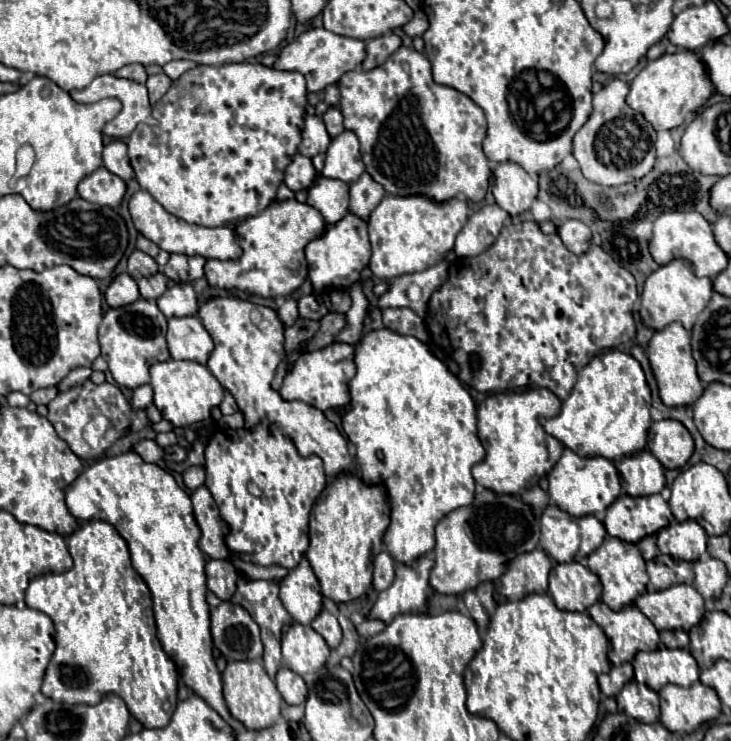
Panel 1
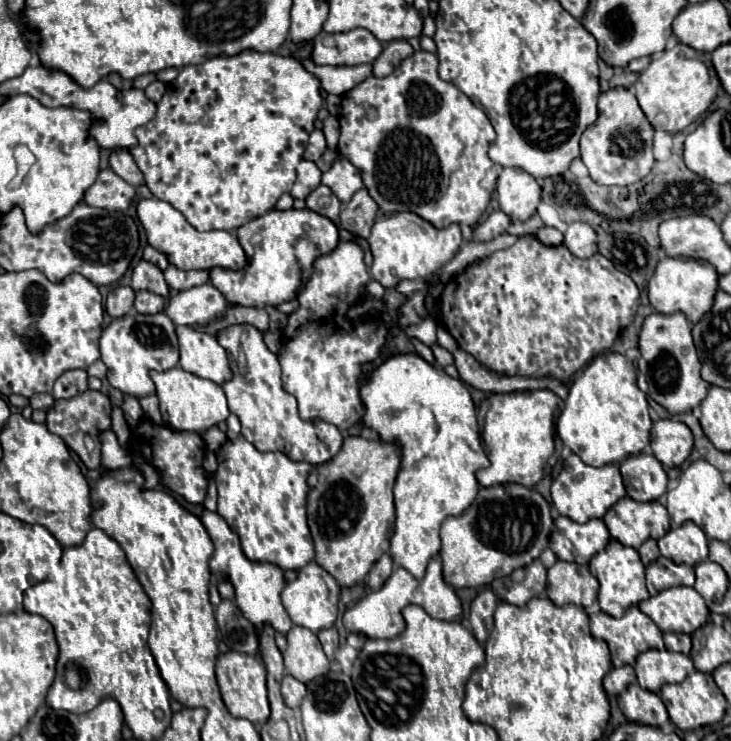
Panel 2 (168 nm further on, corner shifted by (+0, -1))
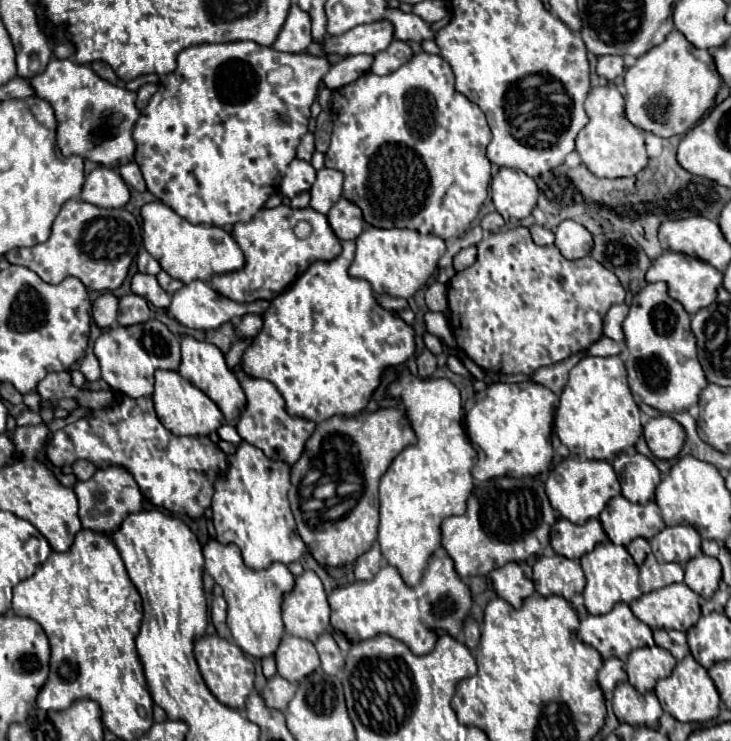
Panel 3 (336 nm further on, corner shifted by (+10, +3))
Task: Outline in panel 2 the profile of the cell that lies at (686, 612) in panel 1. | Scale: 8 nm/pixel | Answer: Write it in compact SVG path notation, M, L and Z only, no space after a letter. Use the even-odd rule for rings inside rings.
M672 587L644 599L640 611L646 613L660 631L692 633L702 627L710 615L702 595L694 587Z

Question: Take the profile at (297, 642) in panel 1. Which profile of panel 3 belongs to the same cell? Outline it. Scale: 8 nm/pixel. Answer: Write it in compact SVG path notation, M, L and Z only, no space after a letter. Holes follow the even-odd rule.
M286 633L276 651L276 665L280 677L298 683L320 667L320 657L314 643Z

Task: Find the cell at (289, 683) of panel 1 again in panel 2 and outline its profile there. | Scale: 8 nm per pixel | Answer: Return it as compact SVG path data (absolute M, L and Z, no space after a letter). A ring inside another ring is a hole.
M284 675L284 679L282 679L284 703L294 709L294 707L298 707L302 703L304 695L306 695L306 685L300 683L298 679L294 679L292 675Z

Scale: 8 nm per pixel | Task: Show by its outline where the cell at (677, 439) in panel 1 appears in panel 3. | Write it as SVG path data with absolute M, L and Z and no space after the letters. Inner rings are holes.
M660 415L656 419L650 419L644 425L644 439L646 439L650 451L654 453L654 457L674 459L680 453L686 435L684 435L684 427L680 427L680 423L676 423L668 415Z

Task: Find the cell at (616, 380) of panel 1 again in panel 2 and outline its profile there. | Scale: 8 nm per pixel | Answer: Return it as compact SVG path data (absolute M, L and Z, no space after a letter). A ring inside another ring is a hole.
M602 353L576 375L576 379L570 385L564 411L556 421L556 433L562 439L562 443L570 447L586 465L592 467L622 463L626 457L638 455L648 445L650 427L652 419L648 415L648 401L636 383L636 367L620 353Z

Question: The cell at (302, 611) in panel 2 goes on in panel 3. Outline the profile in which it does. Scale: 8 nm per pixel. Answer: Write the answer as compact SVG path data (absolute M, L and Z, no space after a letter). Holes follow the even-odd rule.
M314 571L296 577L296 585L284 595L282 619L286 633L316 641L330 625L330 605L324 585Z

